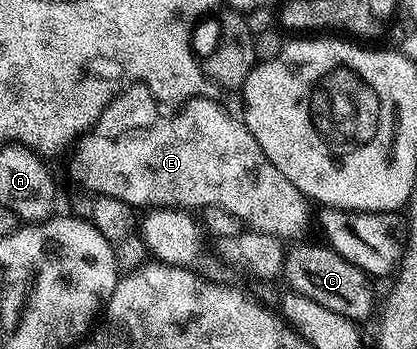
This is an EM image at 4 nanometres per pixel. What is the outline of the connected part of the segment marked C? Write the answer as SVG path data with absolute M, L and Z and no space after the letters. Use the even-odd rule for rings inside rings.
M324 242L318 244L297 244L290 247L285 255L283 280L294 292L302 292L311 302L319 302L327 310L335 310L335 314L343 314L343 318L354 322L362 322L369 315L374 315L373 284L374 281L359 266L347 262L339 253Z

